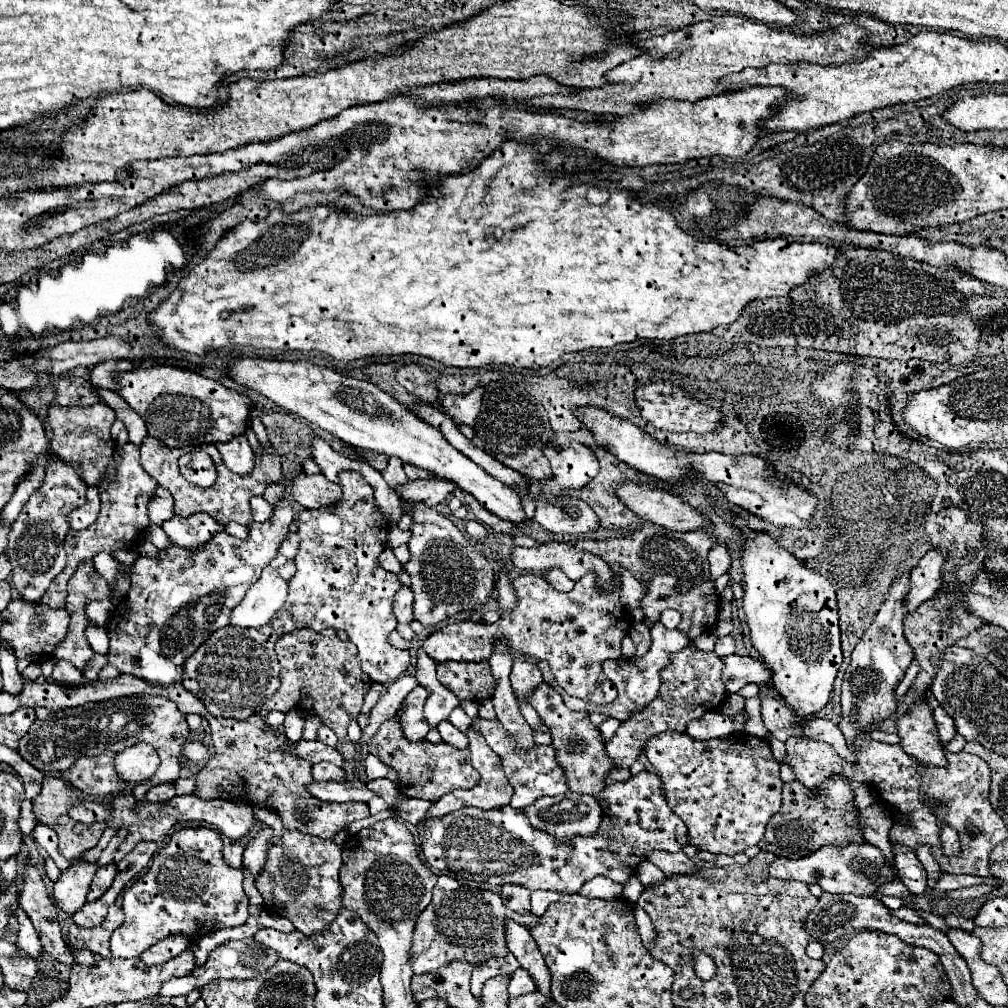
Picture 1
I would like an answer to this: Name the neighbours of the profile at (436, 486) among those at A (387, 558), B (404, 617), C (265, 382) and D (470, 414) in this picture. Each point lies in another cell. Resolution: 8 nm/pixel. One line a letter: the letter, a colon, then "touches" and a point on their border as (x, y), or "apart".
A: apart
B: apart
C: touches (447, 479)
D: apart

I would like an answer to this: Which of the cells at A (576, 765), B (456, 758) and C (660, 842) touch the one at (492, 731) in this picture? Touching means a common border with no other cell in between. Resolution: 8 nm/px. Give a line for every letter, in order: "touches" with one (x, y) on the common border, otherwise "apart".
A: touches (560, 766)
B: apart
C: touches (516, 808)

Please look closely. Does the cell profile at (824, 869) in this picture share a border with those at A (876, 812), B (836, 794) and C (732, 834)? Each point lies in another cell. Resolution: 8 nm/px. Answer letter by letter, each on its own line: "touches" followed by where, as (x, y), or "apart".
A: touches (881, 851)
B: touches (820, 847)
C: apart

